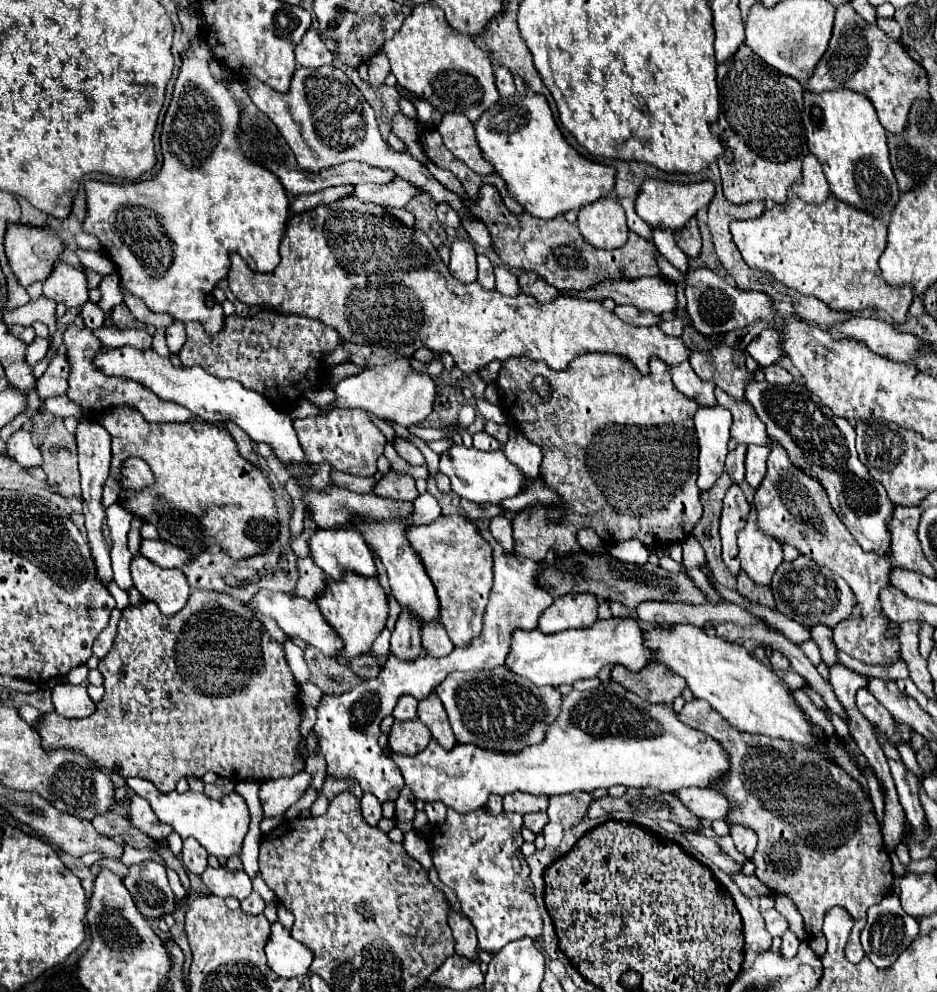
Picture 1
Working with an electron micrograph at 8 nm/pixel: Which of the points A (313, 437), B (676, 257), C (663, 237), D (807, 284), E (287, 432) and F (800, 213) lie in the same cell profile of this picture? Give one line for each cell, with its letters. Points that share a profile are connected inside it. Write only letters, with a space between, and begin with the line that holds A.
A
B C
D F
E

